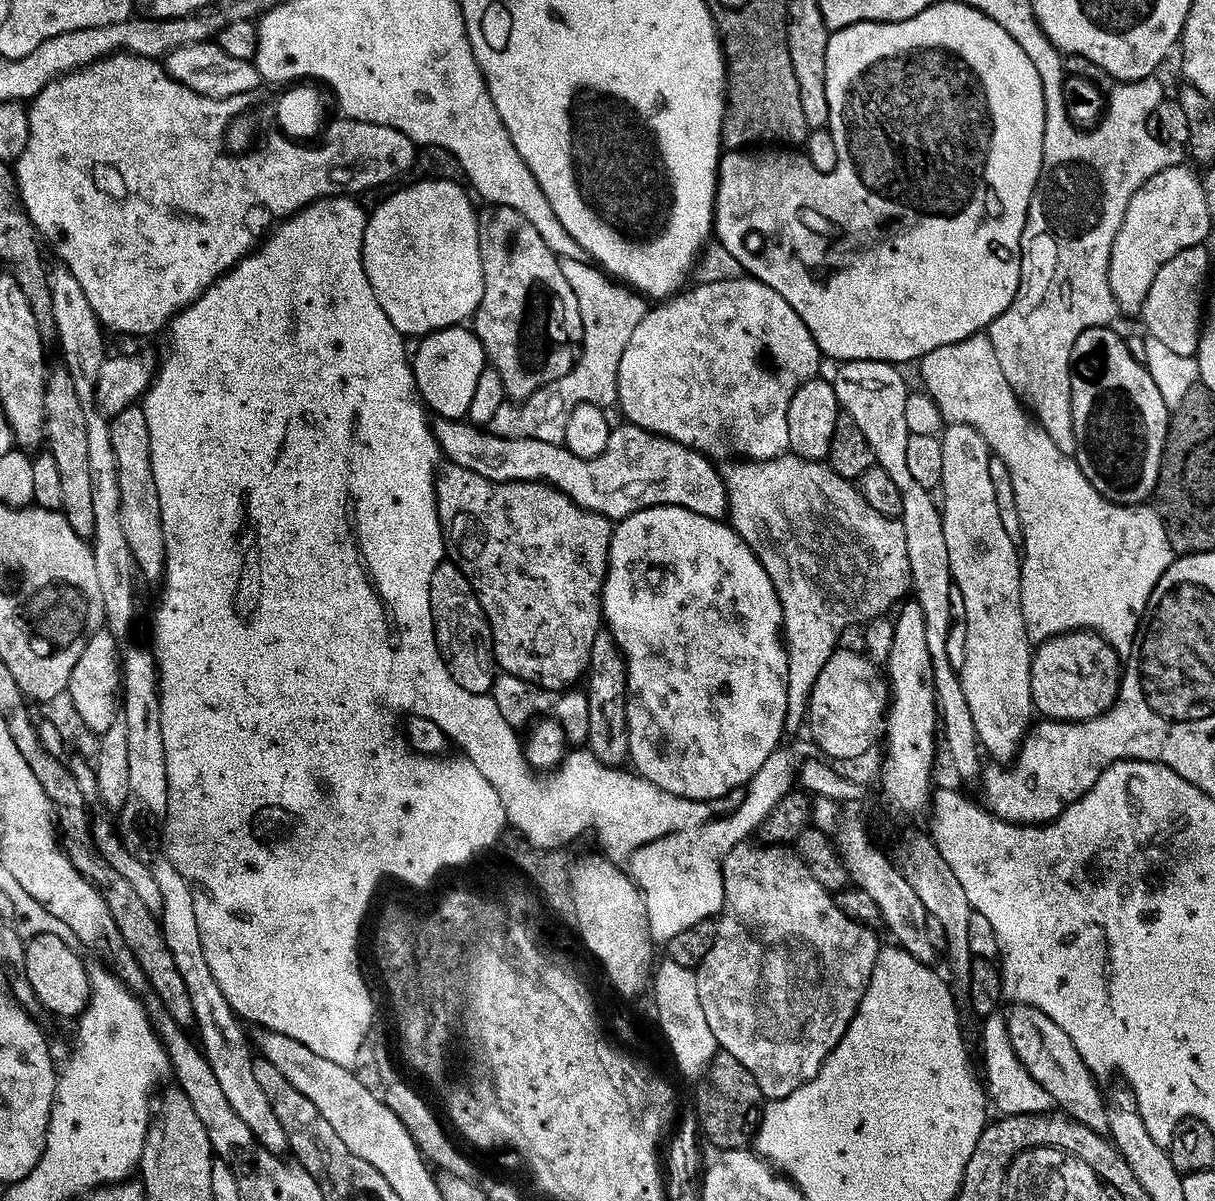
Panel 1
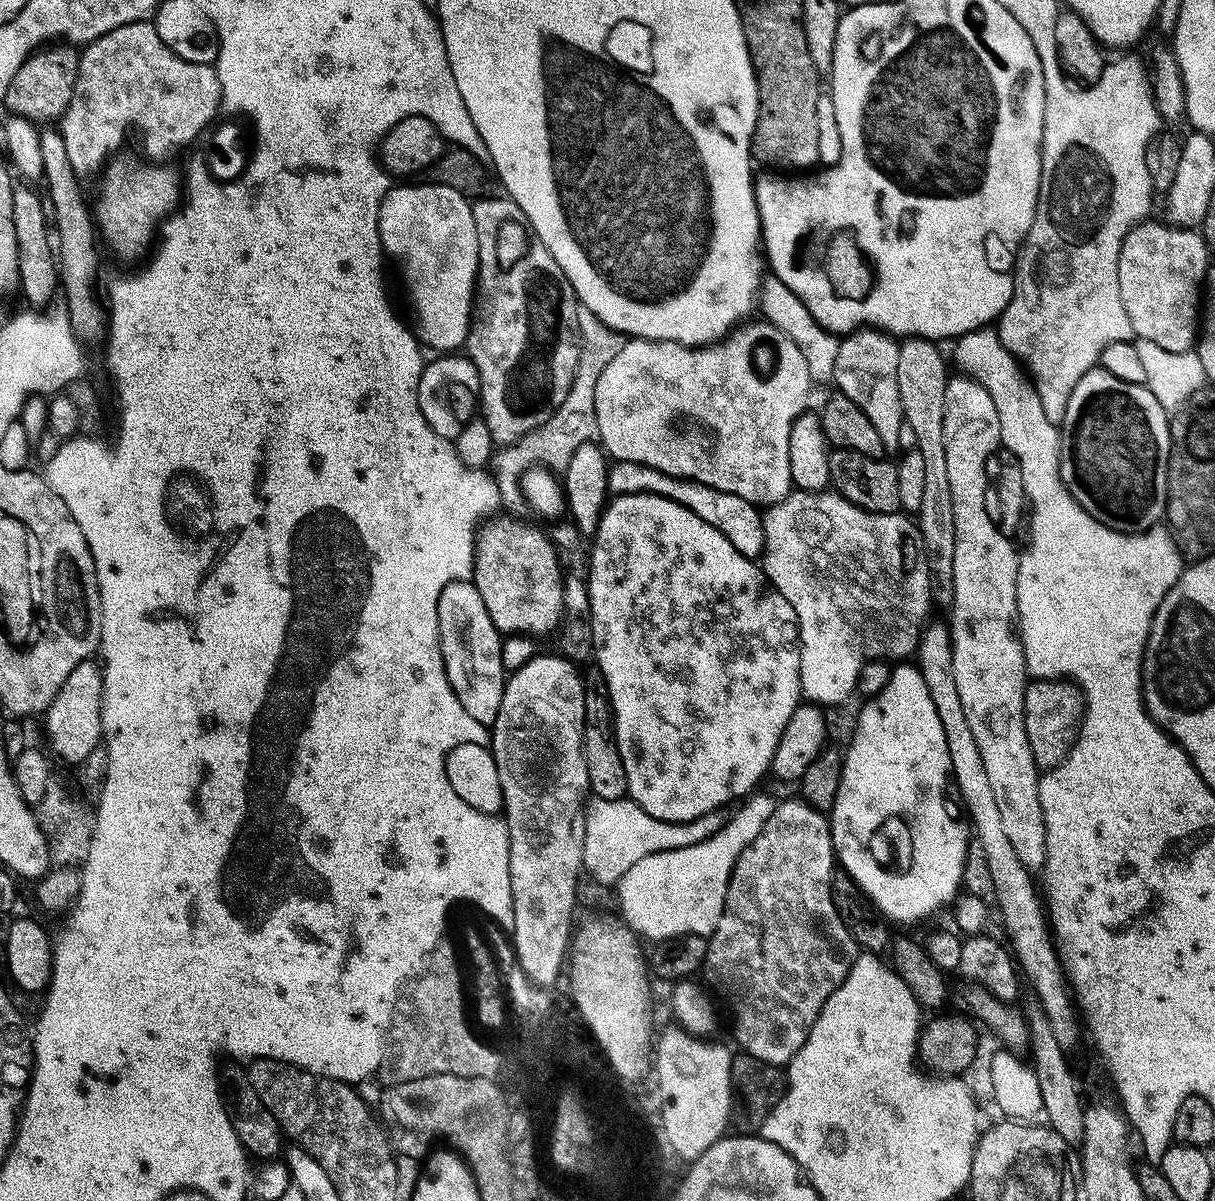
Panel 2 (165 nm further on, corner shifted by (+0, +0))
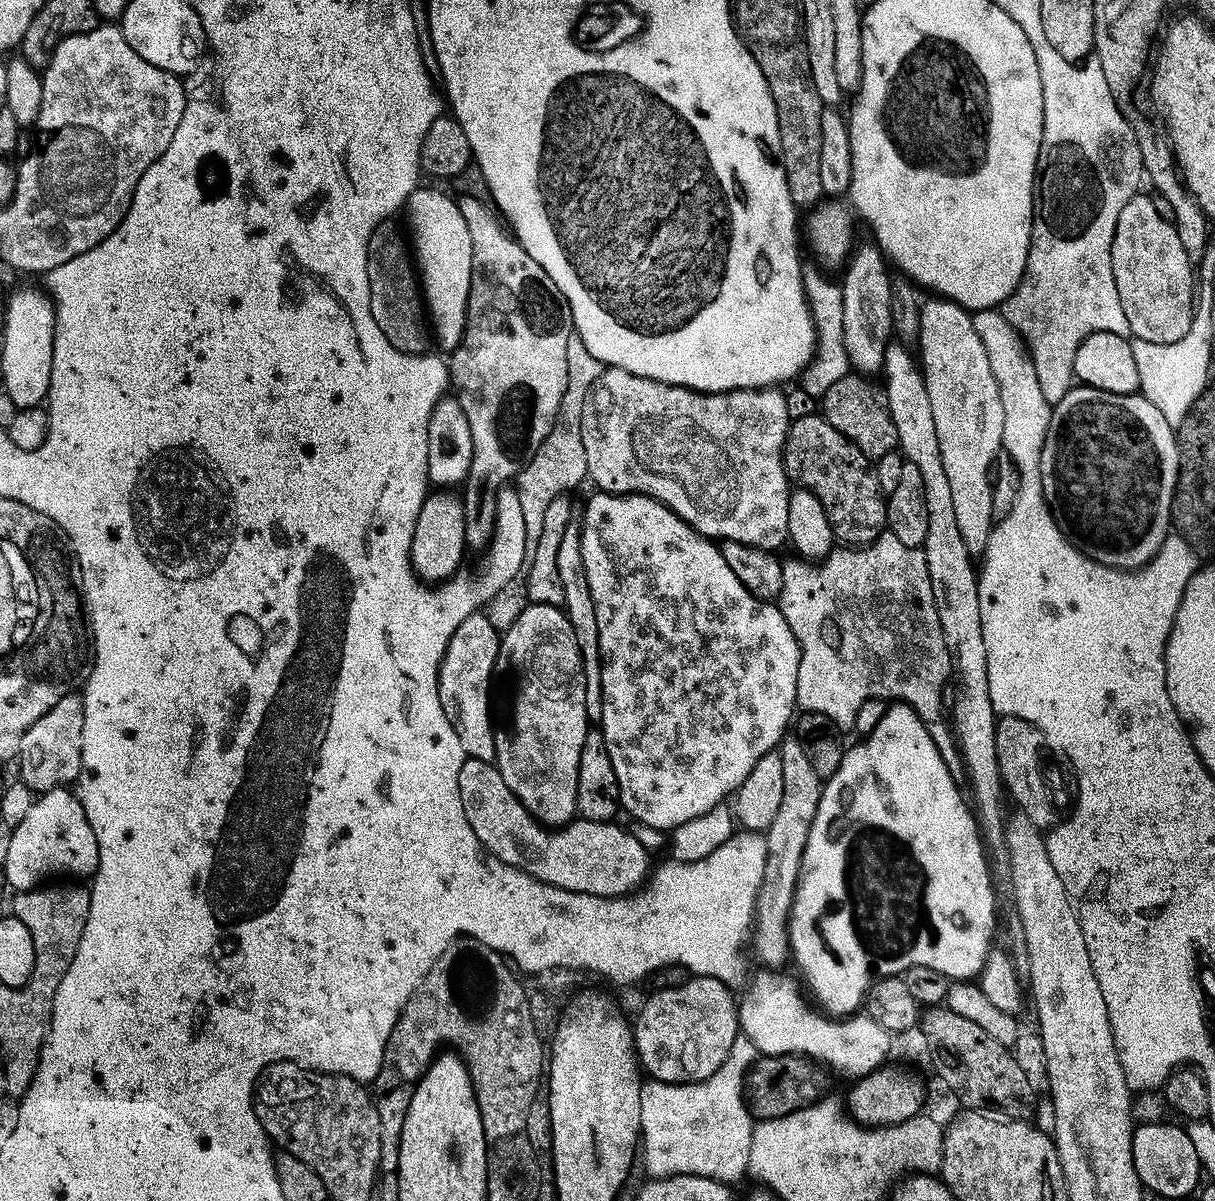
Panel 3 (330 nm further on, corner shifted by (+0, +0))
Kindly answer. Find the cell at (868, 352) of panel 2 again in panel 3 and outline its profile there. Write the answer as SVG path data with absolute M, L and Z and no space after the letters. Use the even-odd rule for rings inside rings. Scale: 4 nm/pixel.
M869 242L859 248L860 245L851 253L843 269L844 345L848 347L851 367L860 374L873 374L872 372L879 373L883 369L884 352L890 343L888 335L893 335L894 332L892 280L888 277L889 265L886 263L886 257L875 243Z

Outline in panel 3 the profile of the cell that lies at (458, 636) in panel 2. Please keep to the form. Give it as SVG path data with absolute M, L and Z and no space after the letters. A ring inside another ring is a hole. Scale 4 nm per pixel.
M483 611L467 616L454 630L440 659L438 694L442 710L456 728L456 738L462 742L465 757L474 760L495 761L497 733L492 733L492 671L496 659L502 656L502 636Z

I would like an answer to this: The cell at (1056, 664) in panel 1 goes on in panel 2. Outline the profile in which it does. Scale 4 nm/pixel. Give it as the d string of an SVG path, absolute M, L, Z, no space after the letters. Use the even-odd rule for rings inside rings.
M1036 680L1024 689L1024 721L1026 738L1030 738L1030 750L1034 754L1037 769L1051 770L1063 764L1080 734L1080 724L1084 720L1084 696L1077 685L1063 680Z

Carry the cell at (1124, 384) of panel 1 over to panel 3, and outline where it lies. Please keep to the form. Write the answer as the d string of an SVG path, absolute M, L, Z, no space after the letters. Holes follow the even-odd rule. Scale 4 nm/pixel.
M1074 386L1055 404L1040 459L1042 490L1052 516L1084 555L1108 568L1135 570L1155 558L1170 534L1172 498L1180 476L1180 446L1174 425L1141 394L1114 394Z

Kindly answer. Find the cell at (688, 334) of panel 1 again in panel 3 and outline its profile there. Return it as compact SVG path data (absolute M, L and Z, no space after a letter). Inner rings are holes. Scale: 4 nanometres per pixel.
M621 368L603 369L597 380L591 381L588 389L588 403L582 406L582 442L586 446L587 479L596 483L601 492L617 494L635 494L649 496L662 502L678 518L690 525L700 536L717 538L721 541L733 540L749 544L751 548L766 548L780 550L788 540L788 493L790 481L784 472L784 443L788 437L788 400L776 386L767 388L737 388L735 392L698 392L694 388L683 388L677 384L664 384L660 380L651 380L638 374L630 374Z

